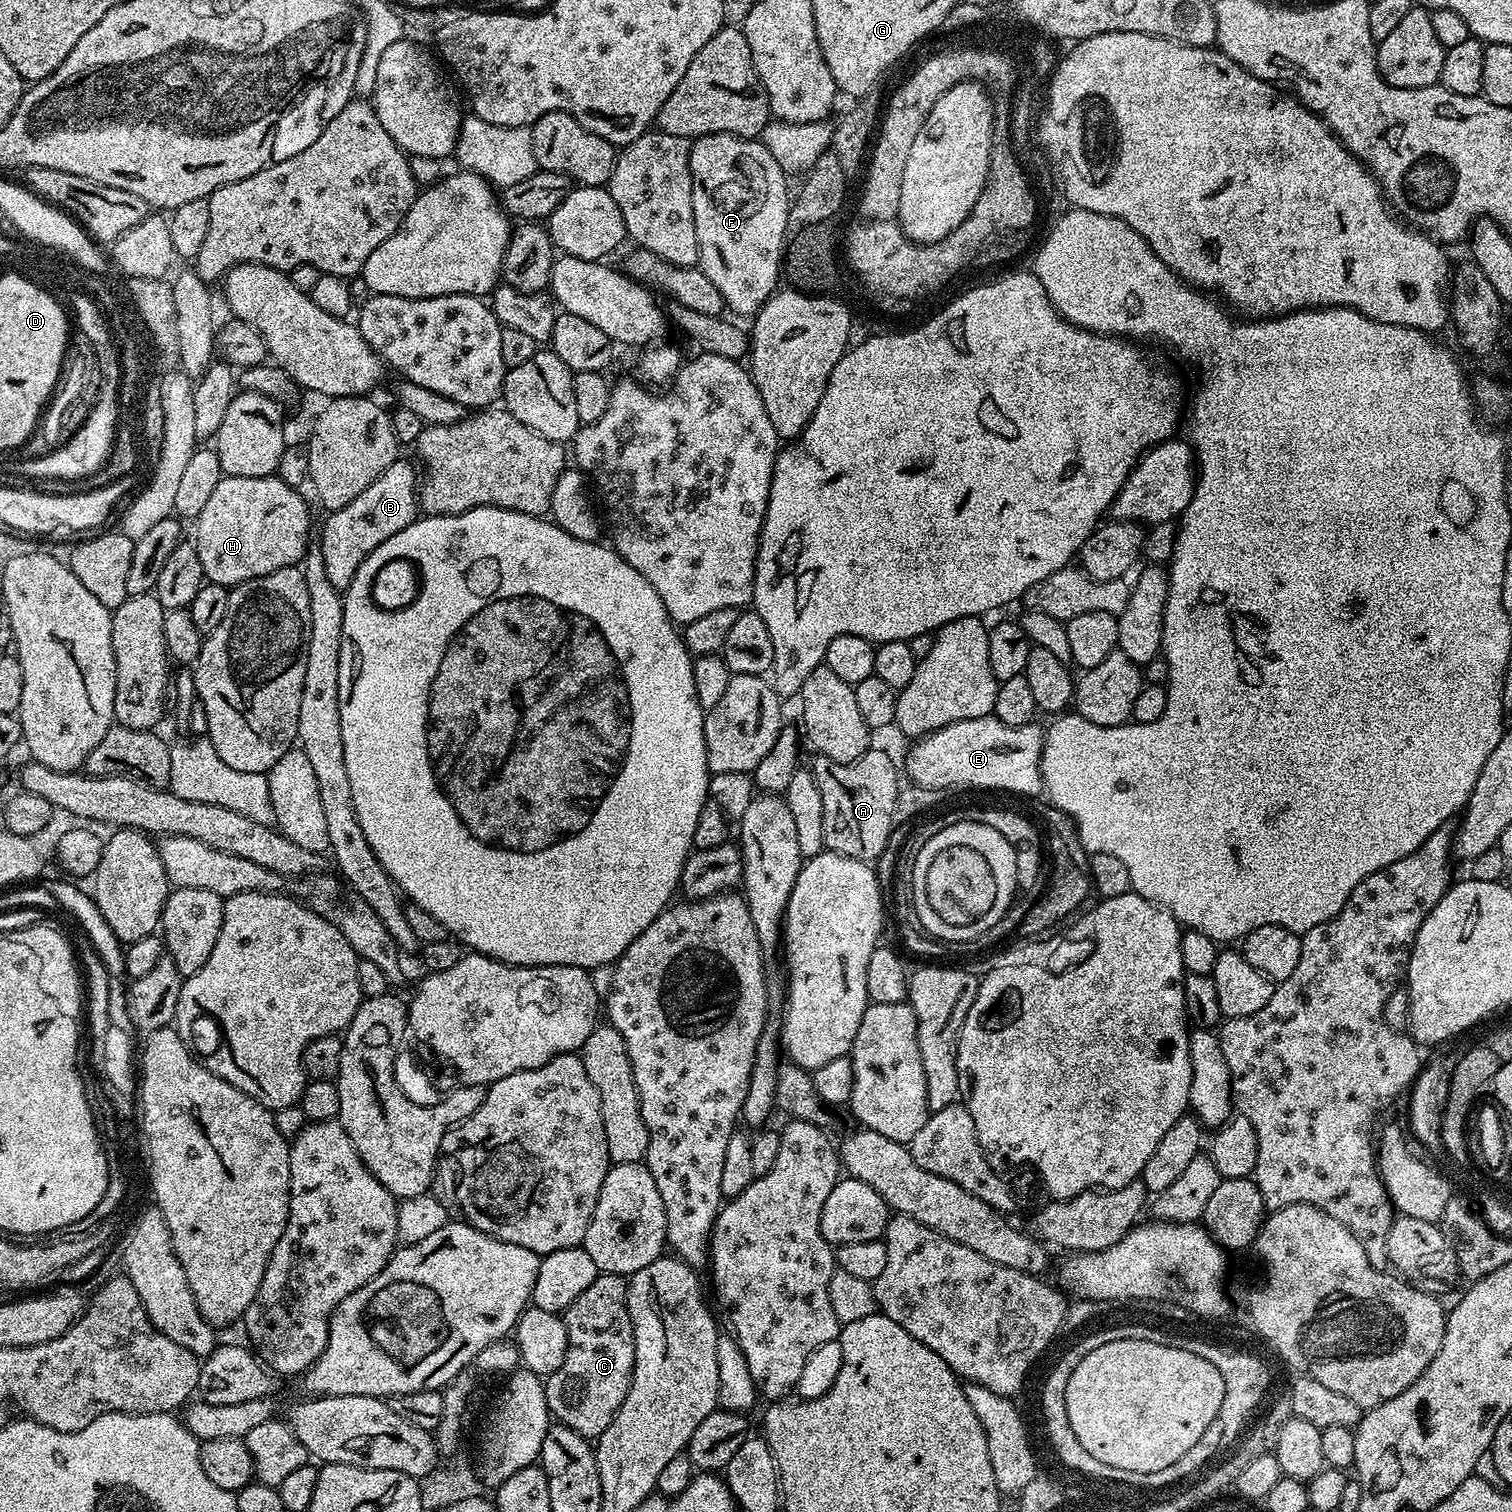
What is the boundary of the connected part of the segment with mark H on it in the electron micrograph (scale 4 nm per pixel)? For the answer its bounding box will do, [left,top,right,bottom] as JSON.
[194,474,310,586]

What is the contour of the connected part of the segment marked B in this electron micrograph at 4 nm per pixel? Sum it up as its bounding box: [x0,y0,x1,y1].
[318,458,418,590]

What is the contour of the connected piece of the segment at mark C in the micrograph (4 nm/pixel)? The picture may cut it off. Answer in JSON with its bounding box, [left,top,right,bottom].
[544,1272,634,1438]

